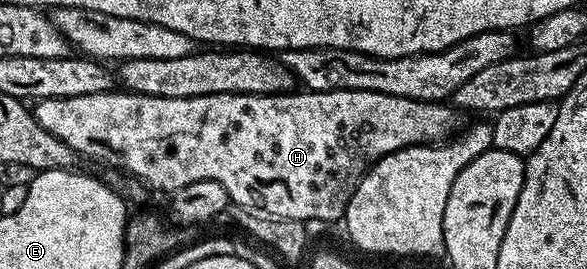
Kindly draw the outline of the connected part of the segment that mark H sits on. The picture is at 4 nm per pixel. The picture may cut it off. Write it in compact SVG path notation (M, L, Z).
M115 88L104 94L92 96L72 96L71 98L43 98L33 107L34 119L44 128L44 132L52 132L56 140L64 140L75 155L91 158L94 162L103 162L106 166L115 166L115 171L138 179L151 191L166 190L173 192L188 184L196 184L200 180L216 180L216 184L224 184L231 203L244 206L248 210L257 210L270 214L274 218L287 218L305 223L308 220L324 220L328 224L341 223L346 217L346 206L354 195L354 189L362 175L386 154L403 150L409 146L428 146L441 144L457 135L459 111L446 102L421 102L408 100L404 96L388 96L384 92L364 92L363 90L329 90L316 92L306 90L289 94L213 94L212 96L192 96L191 98L165 98L164 96L144 96L132 94Z

